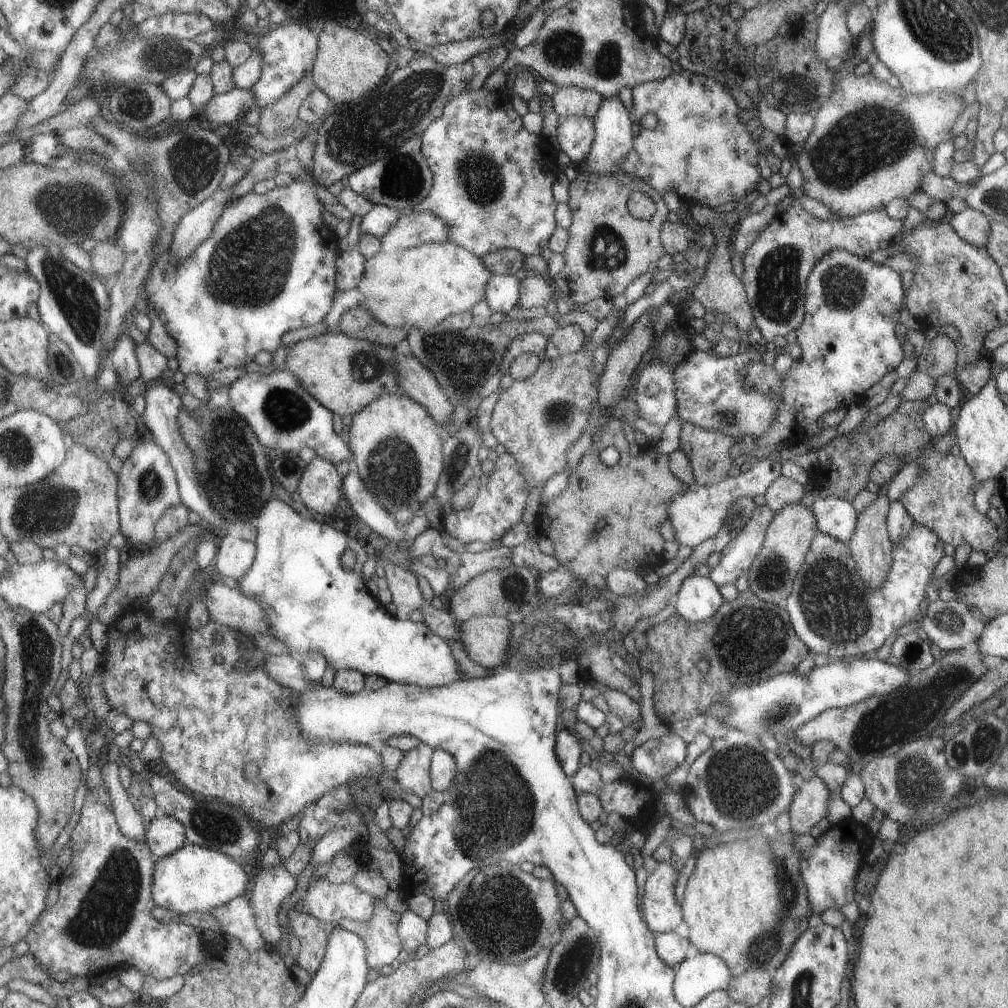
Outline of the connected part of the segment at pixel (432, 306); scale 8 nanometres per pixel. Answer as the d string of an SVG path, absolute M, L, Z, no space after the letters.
M449 240L443 243L426 243L395 253L381 251L367 259L365 276L358 288L365 294L364 306L381 323L405 328L409 332L415 328L433 329L441 325L448 317L472 311L478 302L483 300L486 285L491 276L515 275L522 268L523 259L524 255L514 249L497 250L481 257Z

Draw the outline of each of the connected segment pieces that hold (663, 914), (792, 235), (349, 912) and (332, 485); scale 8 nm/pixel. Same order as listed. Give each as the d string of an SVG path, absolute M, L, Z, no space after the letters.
M669 860L657 862L645 880L639 910L644 924L655 936L674 931L682 922L681 908L674 896L677 877L678 871Z
M792 200L785 212L777 212L753 244L740 250L743 261L740 282L753 316L753 325L759 329L764 341L781 342L789 332L801 325L806 279L825 254L840 249L866 258L871 252L892 244L892 239L901 230L901 218L889 216L883 209L866 211L853 217L830 217L819 221Z
M323 876L309 883L300 912L338 926L343 918L369 922L375 914L375 904L373 896L361 892L355 884L331 883Z
M316 457L309 462L298 485L303 504L329 520L329 514L344 502L344 478L336 464Z

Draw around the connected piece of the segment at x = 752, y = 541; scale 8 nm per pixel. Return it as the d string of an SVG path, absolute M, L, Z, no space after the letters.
M767 506L754 508L751 517L739 533L720 551L721 559L715 568L711 568L708 580L715 586L722 587L727 583L734 583L738 577L747 573L753 558L759 548L771 523L774 513Z

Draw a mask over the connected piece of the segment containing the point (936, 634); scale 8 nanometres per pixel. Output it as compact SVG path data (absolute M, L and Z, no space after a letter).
M937 599L934 602L925 601L918 627L923 629L935 652L945 654L978 642L984 624L975 620L961 602Z

